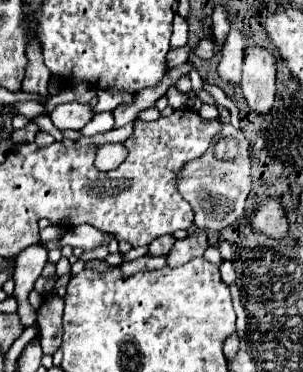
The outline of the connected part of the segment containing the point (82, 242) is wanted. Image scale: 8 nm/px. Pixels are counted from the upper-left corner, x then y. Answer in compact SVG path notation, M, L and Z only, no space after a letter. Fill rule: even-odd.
M83 224L68 228L66 235L57 243L53 241L39 241L39 243L45 245L48 250L55 247L64 247L70 245L73 248L81 248L83 251L91 251L91 249L97 249L97 247L103 247L110 243L113 239L112 235L107 235L96 229L89 224Z

